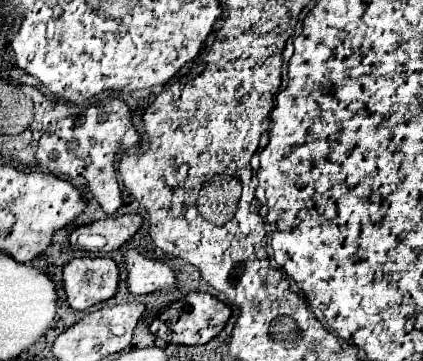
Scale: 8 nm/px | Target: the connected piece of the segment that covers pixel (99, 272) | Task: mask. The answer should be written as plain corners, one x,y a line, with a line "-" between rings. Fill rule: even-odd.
76,258
64,266
64,288
74,310
88,310
116,296
120,270
110,258

